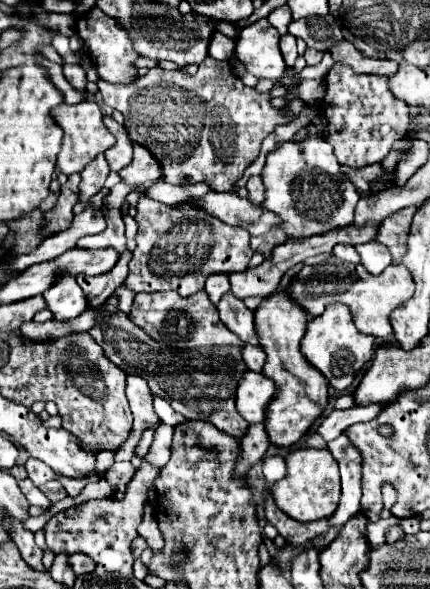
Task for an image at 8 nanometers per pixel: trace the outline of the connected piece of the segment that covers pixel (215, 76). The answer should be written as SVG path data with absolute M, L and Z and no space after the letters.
M210 56L200 64L200 68L198 68L198 72L196 72L194 76L184 74L180 68L178 68L178 70L152 68L148 74L138 76L138 78L134 80L134 84L108 84L108 82L104 82L104 80L98 80L98 90L100 90L100 94L102 94L102 98L104 98L104 102L106 102L108 106L112 106L114 110L120 110L120 112L124 114L124 126L126 126L126 130L128 130L130 140L132 140L132 142L138 142L138 144L142 144L142 146L146 146L146 148L154 154L154 158L156 158L156 160L162 164L162 168L164 168L164 178L166 178L166 182L170 182L170 184L180 184L184 178L188 178L190 182L208 182L216 192L230 192L232 186L234 186L234 182L240 180L242 174L244 174L244 170L258 158L264 136L270 134L278 124L286 124L286 120L282 118L280 110L276 110L276 108L270 106L270 96L268 96L268 94L260 94L260 92L256 92L254 88L244 86L244 82L232 72L232 68L230 68L230 64L228 64L226 60L214 60L214 58L210 58Z

